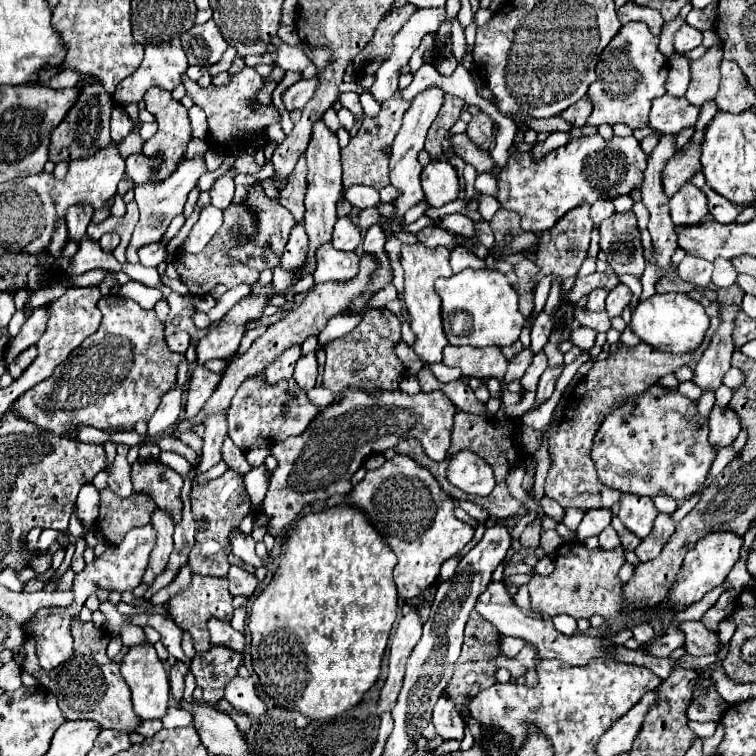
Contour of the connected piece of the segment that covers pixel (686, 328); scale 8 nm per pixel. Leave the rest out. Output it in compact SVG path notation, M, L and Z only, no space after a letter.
M655 294L635 306L629 328L645 344L661 352L687 352L701 344L705 330L709 328L709 316L703 306L687 294Z

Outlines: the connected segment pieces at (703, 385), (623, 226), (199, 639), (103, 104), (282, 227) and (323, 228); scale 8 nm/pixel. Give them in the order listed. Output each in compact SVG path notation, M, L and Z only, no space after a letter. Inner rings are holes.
M723 306L721 326L713 334L711 344L699 358L695 372L693 372L693 384L697 384L701 390L717 390L723 384L725 372L731 368L731 354L733 354L733 342L731 342L731 320L735 320L735 312L739 312L737 306Z
M615 212L599 224L599 230L599 246L607 254L607 262L613 266L615 274L633 274L641 278L645 270L645 258L635 212Z
M193 576L191 588L185 592L175 594L169 604L167 610L171 614L171 618L177 622L177 626L187 628L193 636L195 642L195 650L203 652L209 648L211 640L209 640L209 632L207 632L207 618L215 616L221 620L229 620L231 612L233 612L233 604L231 604L231 594L227 590L227 578L213 578L213 576Z
M83 76L79 80L79 98L73 104L73 108L63 118L63 124L59 124L51 132L51 144L49 144L49 160L51 162L71 162L77 158L89 158L107 148L113 140L109 136L109 120L113 112L113 100L107 94L103 82L95 76Z
M257 182L249 188L247 192L247 204L251 204L251 208L255 208L257 216L259 216L259 232L255 236L255 240L247 242L243 248L235 248L235 252L231 252L231 256L235 256L235 260L251 266L251 268L259 268L259 270L265 270L265 268L275 268L279 264L279 256L283 254L283 248L289 240L289 232L291 228L295 226L295 218L291 216L291 212L287 208L283 208L277 200L271 200L267 198L263 192L257 192L253 196L253 202L251 202L251 190L263 190Z
M323 118L315 120L311 140L309 140L309 146L305 150L305 158L307 158L307 166L309 166L309 174L307 174L309 188L307 188L307 196L305 196L305 218L303 218L303 226L307 230L307 236L311 238L311 242L309 242L311 244L311 268L315 268L315 248L319 244L325 244L331 240L331 232L333 232L333 226L337 222L335 204L343 194L339 152L341 152L341 148L339 148L337 134L327 128Z

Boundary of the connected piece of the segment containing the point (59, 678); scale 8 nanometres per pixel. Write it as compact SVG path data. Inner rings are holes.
M93 622L81 624L81 638L75 640L75 654L67 662L63 662L59 668L43 670L35 656L35 638L27 638L23 642L23 648L25 648L23 672L29 672L39 680L43 688L55 692L55 696L61 700L59 708L63 710L67 720L95 720L103 728L133 732L141 720L133 712L127 682L119 672L121 664L107 658L107 652L105 652L107 642L109 642L109 636L99 628L95 628Z

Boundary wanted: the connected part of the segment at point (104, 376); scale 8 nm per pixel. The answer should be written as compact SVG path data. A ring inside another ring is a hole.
M103 296L97 302L99 310L103 312L101 326L95 334L91 334L79 348L73 350L71 358L67 358L63 364L55 368L55 372L45 378L43 382L29 388L25 394L21 394L13 406L11 412L21 416L23 420L53 432L55 436L77 436L77 426L93 426L99 430L133 430L133 426L139 420L149 420L153 412L157 410L161 398L175 386L177 368L183 362L185 356L171 354L171 350L165 344L163 324L157 318L155 310L143 310L137 302L127 300L123 296Z

